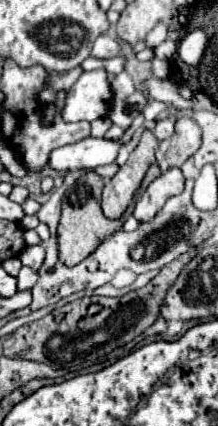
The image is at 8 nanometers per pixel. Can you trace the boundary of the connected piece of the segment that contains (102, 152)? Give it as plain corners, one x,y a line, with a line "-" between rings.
138,116
134,120
134,124
126,130
122,140
118,140
118,142
110,142
104,138
84,138
76,144
56,148
50,154
48,166
58,172
68,172
68,170
94,170
96,166
112,164
116,160
118,148
132,138
134,130
138,126
142,126
142,122
144,122
144,116

